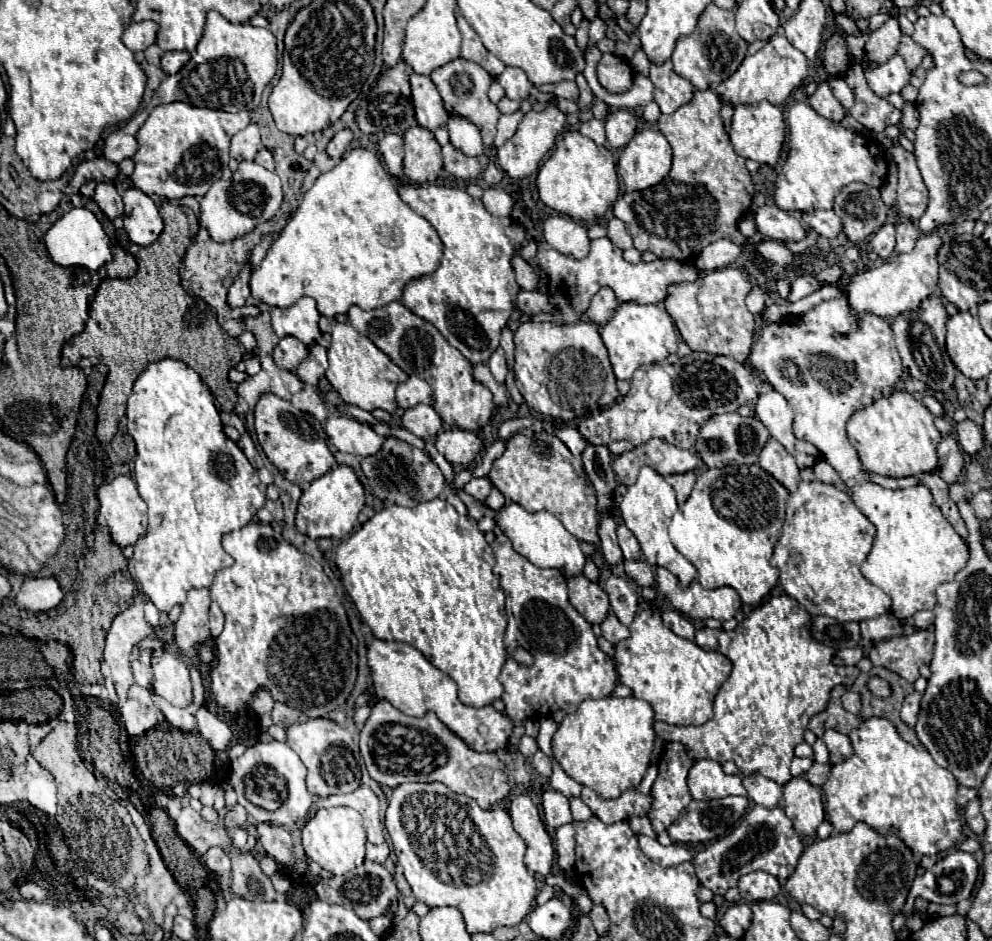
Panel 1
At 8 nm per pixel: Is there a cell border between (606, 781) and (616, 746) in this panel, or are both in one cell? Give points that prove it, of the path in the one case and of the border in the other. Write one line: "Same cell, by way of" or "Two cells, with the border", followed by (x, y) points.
Same cell, by way of (606, 761)

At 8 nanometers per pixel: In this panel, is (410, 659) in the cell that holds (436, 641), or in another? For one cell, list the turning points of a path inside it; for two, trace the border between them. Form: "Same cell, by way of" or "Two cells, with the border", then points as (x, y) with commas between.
Two cells, with the border (372, 638), (411, 645), (414, 649), (420, 651), (428, 661), (436, 665), (440, 671), (448, 673), (456, 681), (458, 693)

